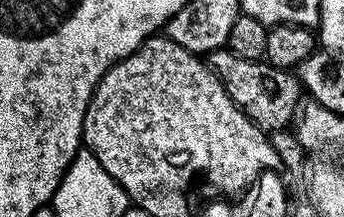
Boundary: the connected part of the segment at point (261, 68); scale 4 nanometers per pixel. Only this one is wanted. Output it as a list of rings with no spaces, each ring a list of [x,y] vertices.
[[[226,48],[211,52],[209,65],[221,80],[225,92],[229,92],[229,96],[239,105],[240,110],[245,112],[249,121],[255,122],[261,129],[268,132],[285,130],[292,125],[301,106],[301,101],[299,102],[301,87],[294,73],[271,66],[266,60],[258,62],[245,60]]]

